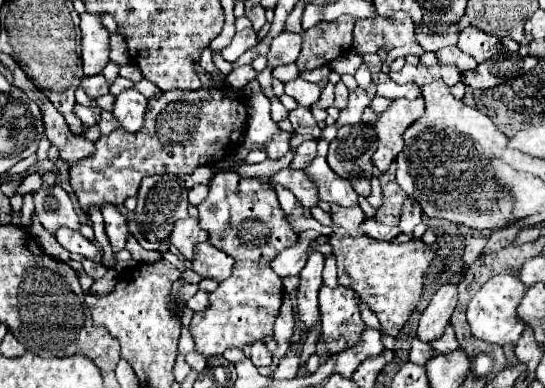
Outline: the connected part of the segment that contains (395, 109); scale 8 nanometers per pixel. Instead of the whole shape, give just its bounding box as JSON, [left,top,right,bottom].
[373,96,423,172]

